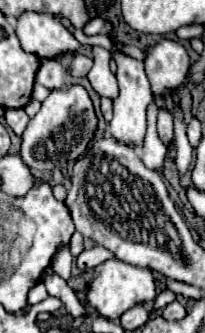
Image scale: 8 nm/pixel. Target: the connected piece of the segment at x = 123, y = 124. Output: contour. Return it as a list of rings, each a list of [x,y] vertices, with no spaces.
[[[114,51],[112,59],[118,65],[116,79],[120,85],[120,93],[112,105],[114,117],[110,121],[110,135],[126,145],[130,145],[130,143],[140,145],[144,141],[144,133],[146,133],[146,111],[148,111],[148,105],[152,103],[152,89],[150,89],[148,77],[144,73],[144,63],[138,59],[132,59],[130,55],[126,55],[122,51]]]

